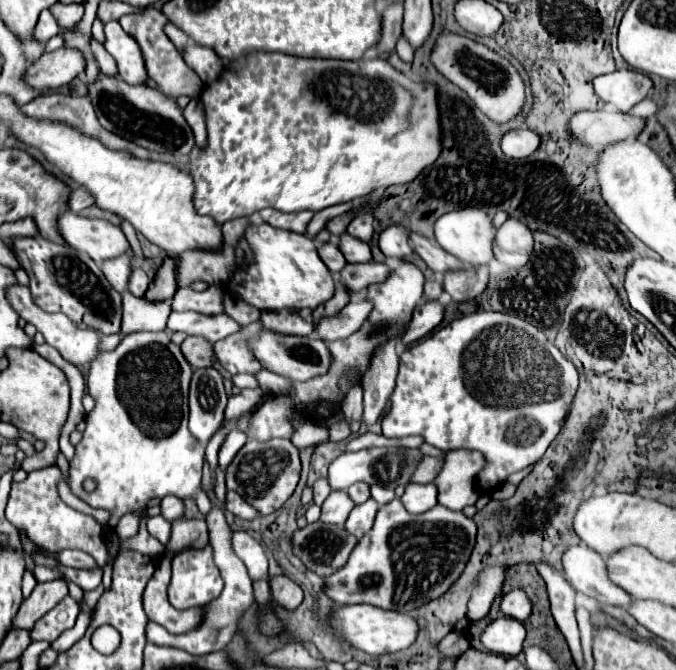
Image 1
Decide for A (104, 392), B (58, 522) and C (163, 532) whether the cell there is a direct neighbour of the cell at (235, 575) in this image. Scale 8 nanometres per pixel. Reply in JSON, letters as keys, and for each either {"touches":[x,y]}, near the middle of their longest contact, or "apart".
{"A":{"touches":[210,508]},"B":"apart","C":"apart"}

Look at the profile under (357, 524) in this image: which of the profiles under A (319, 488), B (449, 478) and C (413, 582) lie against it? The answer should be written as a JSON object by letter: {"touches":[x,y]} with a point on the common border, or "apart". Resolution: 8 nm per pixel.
{"A":"apart","B":"apart","C":{"touches":[372,524]}}

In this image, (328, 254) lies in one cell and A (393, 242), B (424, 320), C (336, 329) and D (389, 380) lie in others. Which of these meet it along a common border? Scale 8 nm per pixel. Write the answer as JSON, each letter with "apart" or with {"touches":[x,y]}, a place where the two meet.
{"A":"apart","B":"apart","C":"apart","D":"apart"}

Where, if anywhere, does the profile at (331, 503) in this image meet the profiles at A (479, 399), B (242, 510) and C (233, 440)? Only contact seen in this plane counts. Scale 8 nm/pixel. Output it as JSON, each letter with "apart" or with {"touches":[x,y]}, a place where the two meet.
{"A":"apart","B":"apart","C":"apart"}

